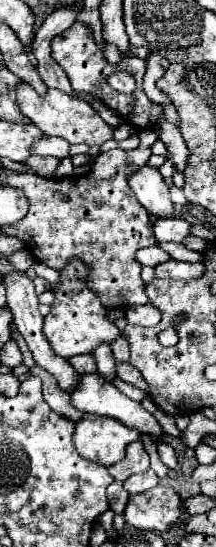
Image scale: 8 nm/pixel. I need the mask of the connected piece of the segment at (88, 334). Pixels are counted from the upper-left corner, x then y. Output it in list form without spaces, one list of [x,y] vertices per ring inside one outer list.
[[[70,260],[60,272],[58,290],[54,292],[54,302],[50,304],[50,314],[44,318],[42,332],[48,338],[52,350],[62,358],[70,358],[76,354],[92,352],[100,342],[112,342],[120,336],[120,330],[108,322],[106,308],[102,306],[96,292],[88,290],[88,266],[80,260]]]

